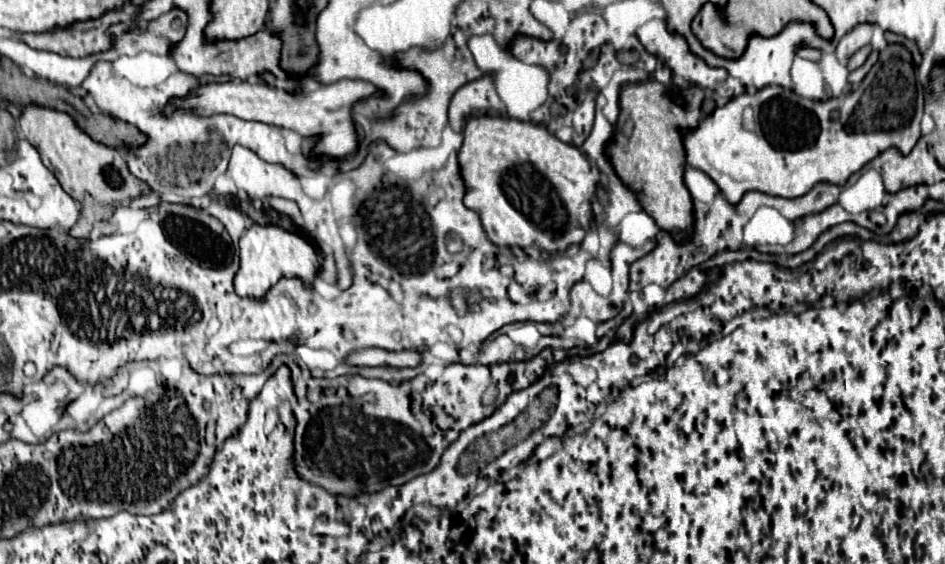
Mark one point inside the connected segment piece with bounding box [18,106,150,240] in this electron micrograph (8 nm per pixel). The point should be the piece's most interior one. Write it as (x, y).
(97, 176)

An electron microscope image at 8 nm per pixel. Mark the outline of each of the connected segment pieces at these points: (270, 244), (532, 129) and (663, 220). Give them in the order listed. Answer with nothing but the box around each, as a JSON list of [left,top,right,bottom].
[[234,224,322,300],[458,116,600,256],[608,82,704,242]]

